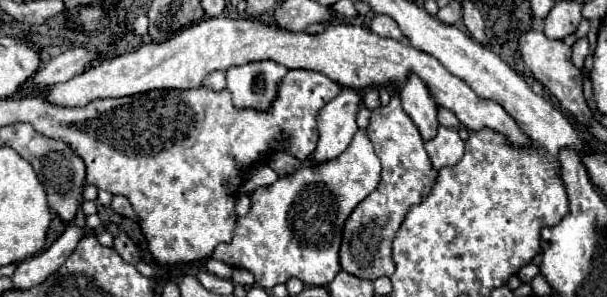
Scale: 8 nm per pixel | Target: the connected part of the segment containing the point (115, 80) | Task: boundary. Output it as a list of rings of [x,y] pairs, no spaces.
[[[210,17],[188,29],[182,29],[176,37],[164,43],[150,43],[134,53],[124,53],[106,59],[98,67],[66,81],[44,89],[42,97],[62,107],[82,107],[94,99],[104,97],[128,97],[146,93],[152,89],[194,89],[200,87],[204,77],[212,71],[226,71],[232,65],[244,65],[252,61],[272,59],[288,69],[318,71],[342,87],[364,89],[378,85],[402,85],[410,73],[420,75],[440,107],[456,113],[460,123],[472,131],[484,127],[504,135],[514,149],[534,149],[534,143],[526,143],[526,133],[504,111],[504,107],[492,99],[476,95],[466,81],[444,69],[432,55],[396,39],[384,39],[372,33],[368,27],[350,23],[330,23],[322,33],[294,33],[278,25],[262,23],[260,19],[230,19]]]

